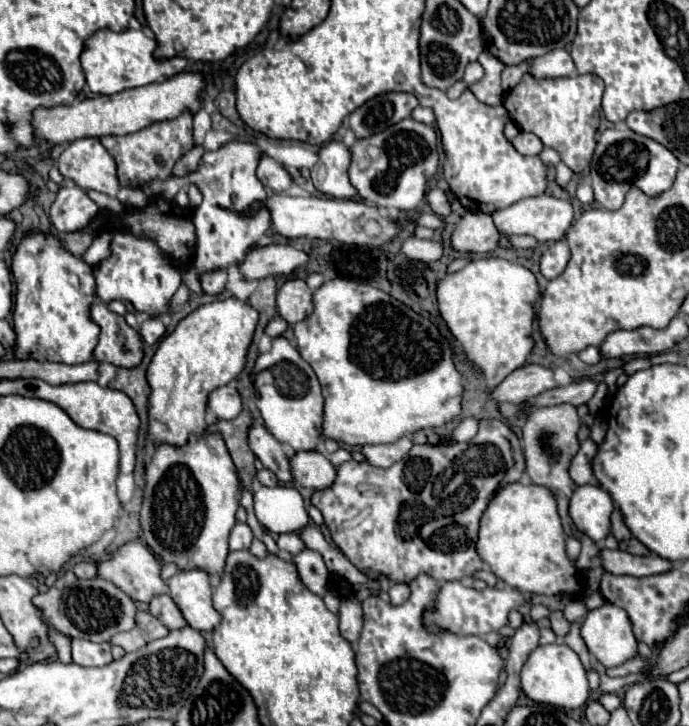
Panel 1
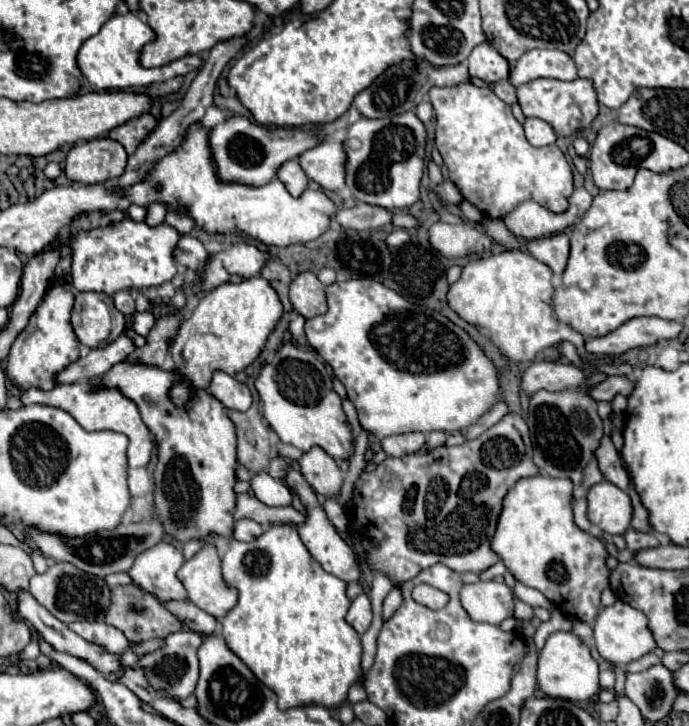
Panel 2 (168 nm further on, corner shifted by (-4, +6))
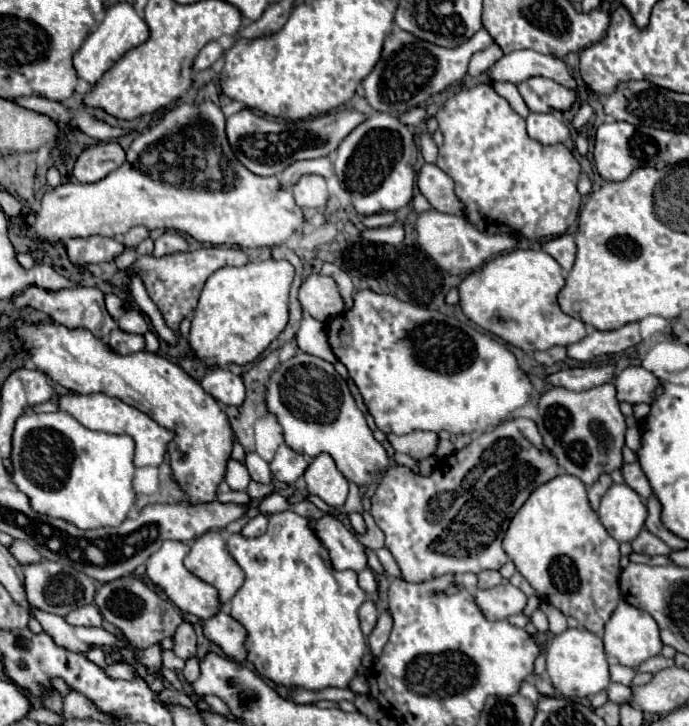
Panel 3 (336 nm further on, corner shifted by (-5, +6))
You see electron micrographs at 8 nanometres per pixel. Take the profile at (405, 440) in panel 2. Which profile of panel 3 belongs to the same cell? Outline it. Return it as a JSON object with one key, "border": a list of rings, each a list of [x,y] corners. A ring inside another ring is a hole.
{"border":[[[409,432],[405,436],[387,434],[387,440],[397,452],[409,454],[417,460],[425,460],[425,458],[435,454],[439,436],[435,432]]]}

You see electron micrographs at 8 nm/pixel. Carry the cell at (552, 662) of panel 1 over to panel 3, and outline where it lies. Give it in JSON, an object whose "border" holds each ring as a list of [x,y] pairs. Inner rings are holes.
{"border":[[[569,628],[555,636],[547,646],[547,674],[563,696],[587,698],[609,686],[609,662],[603,648],[603,640],[585,628]]]}

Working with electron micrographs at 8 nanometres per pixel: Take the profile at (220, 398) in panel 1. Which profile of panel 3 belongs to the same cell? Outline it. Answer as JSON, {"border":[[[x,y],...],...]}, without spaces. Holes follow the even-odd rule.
{"border":[[[213,368],[201,380],[201,386],[217,402],[227,406],[241,406],[245,400],[245,386],[241,376],[231,374],[227,368]]]}

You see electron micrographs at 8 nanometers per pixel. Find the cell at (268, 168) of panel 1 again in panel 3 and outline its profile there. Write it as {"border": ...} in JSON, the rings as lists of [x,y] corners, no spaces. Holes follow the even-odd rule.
{"border":[[[309,174],[299,180],[293,188],[293,198],[299,208],[321,208],[329,202],[327,182],[323,176]]]}

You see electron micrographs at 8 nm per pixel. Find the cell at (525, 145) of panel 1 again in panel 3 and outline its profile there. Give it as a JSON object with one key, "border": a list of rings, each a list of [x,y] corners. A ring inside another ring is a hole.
{"border":[[[529,112],[527,134],[541,144],[559,144],[559,142],[567,142],[571,138],[569,126],[561,120],[557,120],[551,112],[545,112],[545,114]]]}

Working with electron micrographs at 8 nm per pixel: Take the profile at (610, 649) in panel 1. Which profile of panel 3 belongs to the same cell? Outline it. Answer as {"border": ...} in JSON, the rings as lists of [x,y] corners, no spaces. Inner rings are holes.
{"border":[[[621,602],[617,606],[617,610],[613,612],[611,620],[605,624],[605,636],[603,636],[603,642],[605,642],[605,652],[613,658],[619,660],[619,664],[627,666],[627,668],[639,668],[641,662],[645,662],[647,658],[653,658],[657,654],[661,654],[661,648],[663,648],[663,642],[659,638],[659,628],[657,628],[657,622],[651,618],[651,614],[627,604],[627,602]]]}

